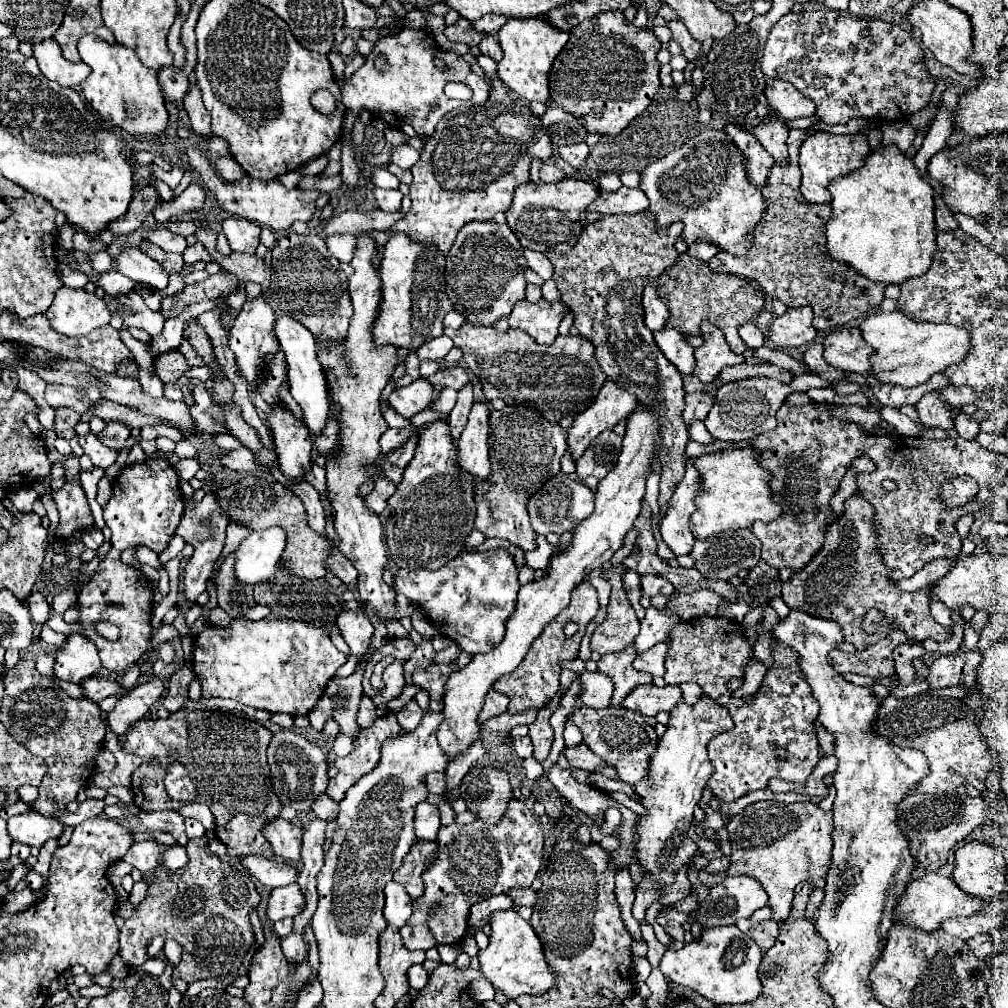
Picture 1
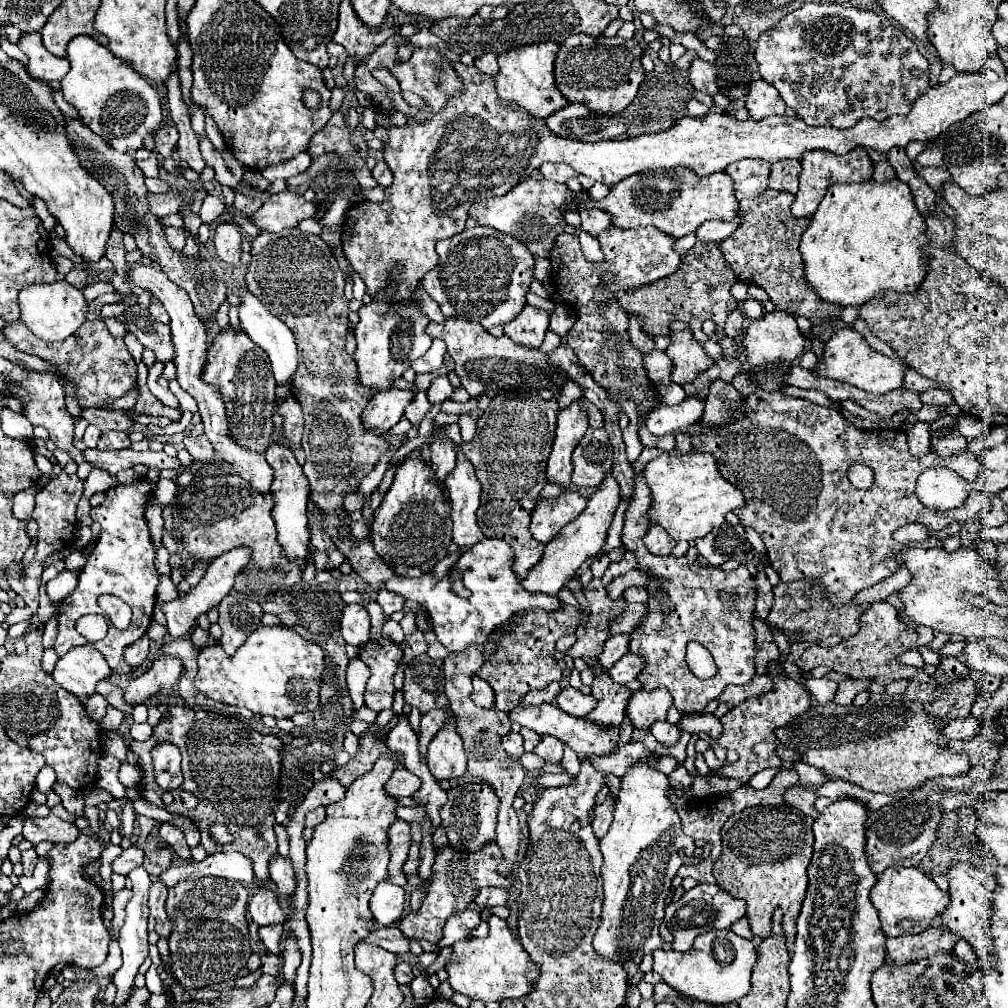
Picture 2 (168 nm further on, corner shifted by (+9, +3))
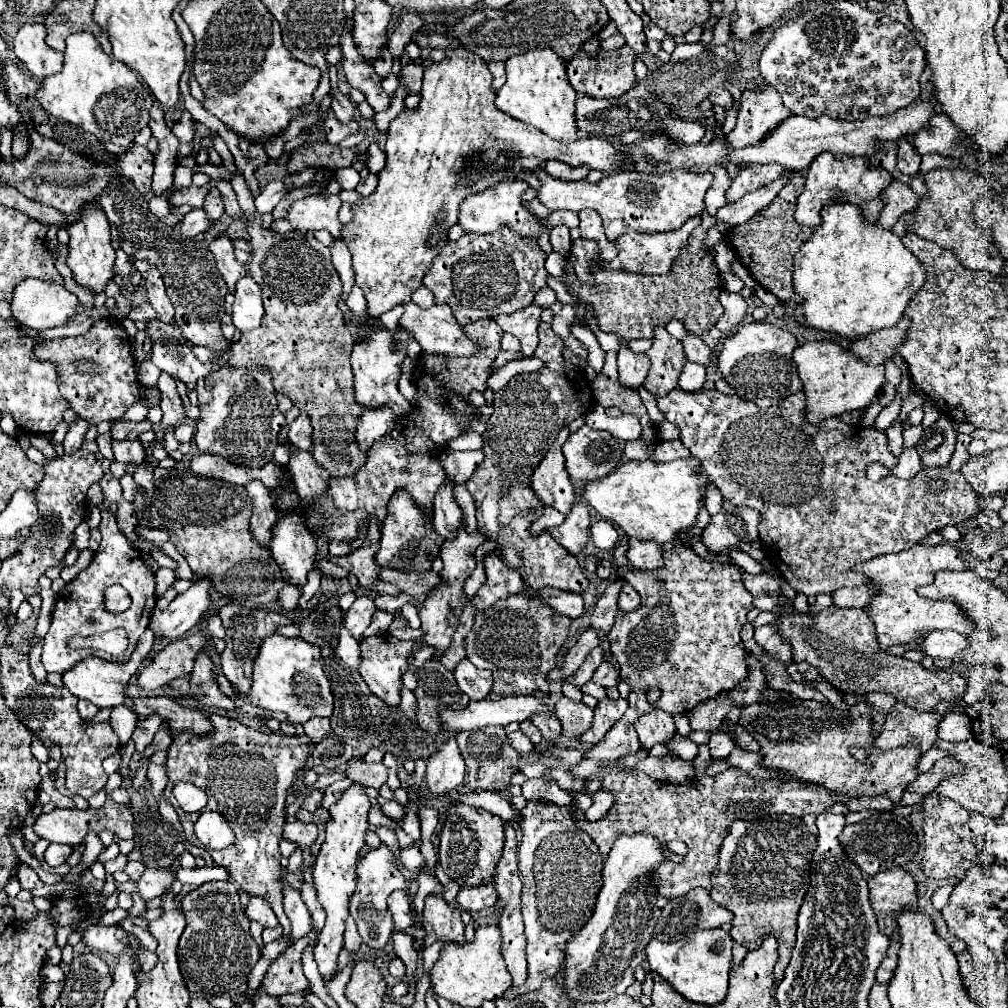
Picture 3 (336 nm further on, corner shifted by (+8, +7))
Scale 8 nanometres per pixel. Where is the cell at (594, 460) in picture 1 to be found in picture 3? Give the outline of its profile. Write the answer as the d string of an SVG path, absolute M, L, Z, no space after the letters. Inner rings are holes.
M582 426L570 434L562 452L566 458L566 470L572 480L594 482L618 466L622 458L622 444L606 430Z

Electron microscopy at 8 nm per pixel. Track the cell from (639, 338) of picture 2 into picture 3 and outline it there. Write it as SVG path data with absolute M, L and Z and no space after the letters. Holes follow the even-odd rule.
M626 344L618 350L618 370L624 386L638 388L648 374L648 366L650 366L650 358L646 354L634 352Z

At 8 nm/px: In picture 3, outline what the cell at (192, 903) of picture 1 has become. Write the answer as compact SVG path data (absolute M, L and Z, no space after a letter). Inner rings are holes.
M234 880L206 882L182 896L186 928L180 936L178 962L184 982L194 996L230 996L246 982L260 958L260 948L250 934L250 920L240 906L240 886Z

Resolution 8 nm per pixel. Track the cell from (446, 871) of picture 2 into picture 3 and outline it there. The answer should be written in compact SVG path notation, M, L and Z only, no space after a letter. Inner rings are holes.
M430 894L426 898L424 906L424 946L432 946L438 940L464 940L464 924L460 920L460 908L454 904L448 904L444 898L438 898L436 894Z

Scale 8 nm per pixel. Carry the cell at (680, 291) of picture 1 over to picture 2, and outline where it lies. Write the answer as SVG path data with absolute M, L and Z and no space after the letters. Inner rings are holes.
M695 242L695 246L683 256L683 264L679 272L635 290L621 290L615 294L615 298L621 310L625 310L629 316L641 318L641 330L647 332L649 336L669 336L669 324L673 320L681 320L685 322L685 326L689 326L697 342L707 342L707 340L719 342L725 336L723 324L727 314L735 306L739 306L739 302L729 292L729 288L735 282L737 282L737 276L733 274L729 264L723 260L719 246ZM705 320L715 322L715 332L709 336L703 332Z

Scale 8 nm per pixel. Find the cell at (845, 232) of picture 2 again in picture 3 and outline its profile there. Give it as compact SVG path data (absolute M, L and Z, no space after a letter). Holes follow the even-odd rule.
M834 198L822 208L822 224L814 228L812 236L794 256L792 278L796 292L804 298L804 304L794 312L794 318L800 324L856 338L894 326L902 318L902 312L906 310L912 296L926 282L926 270L890 228L884 228L876 222L868 222L862 210L858 210L858 206L842 198L840 202L838 198Z

